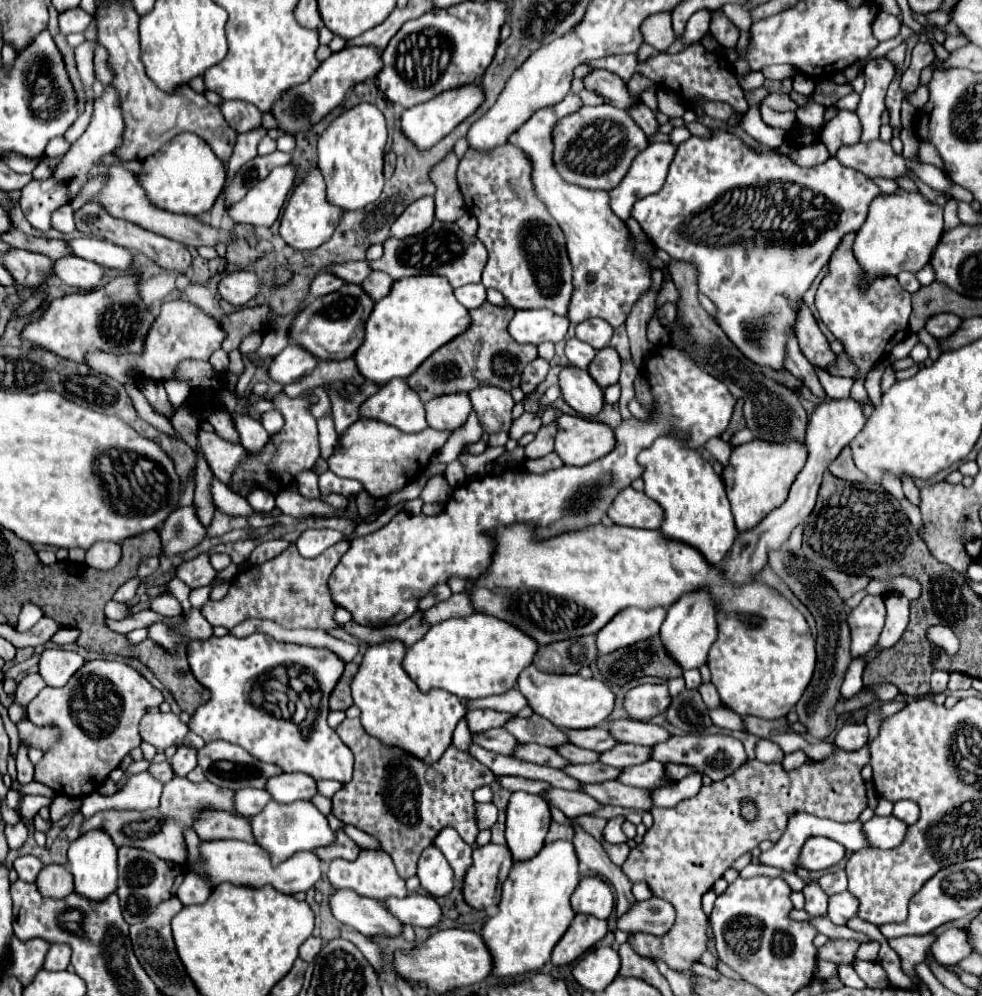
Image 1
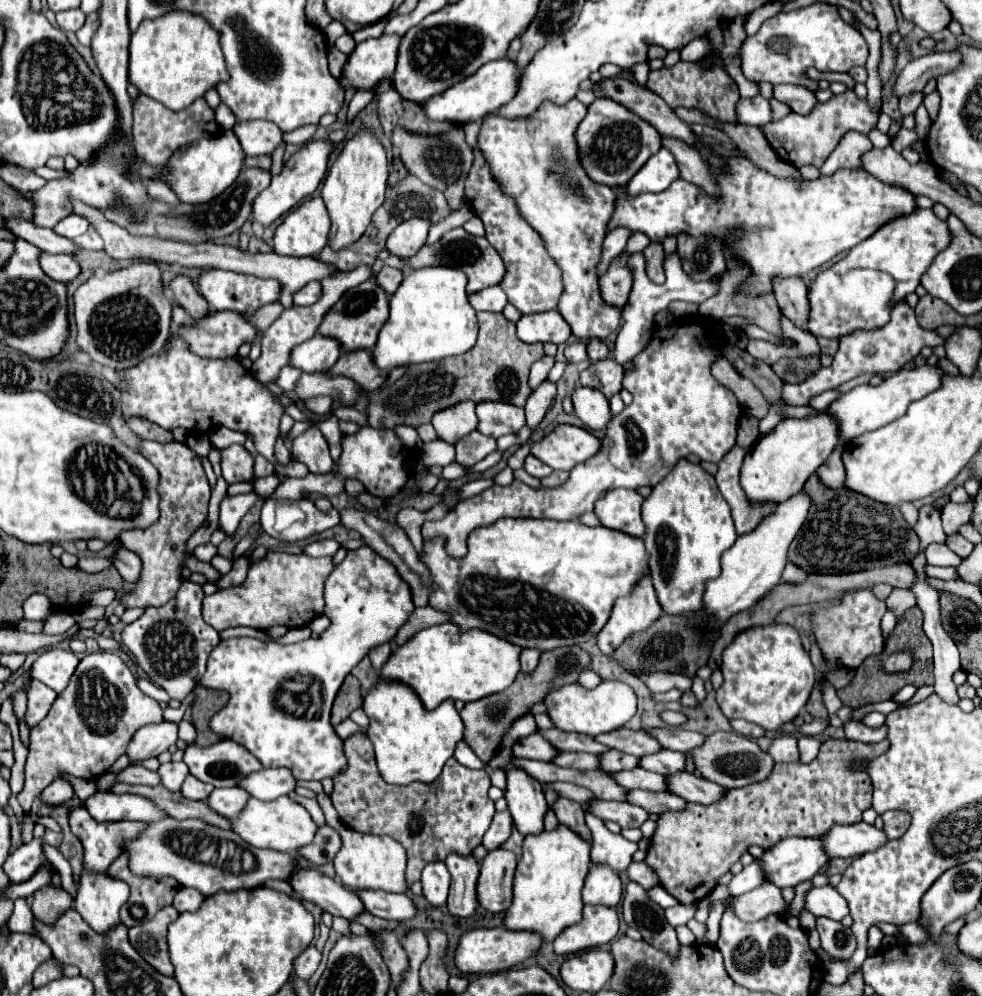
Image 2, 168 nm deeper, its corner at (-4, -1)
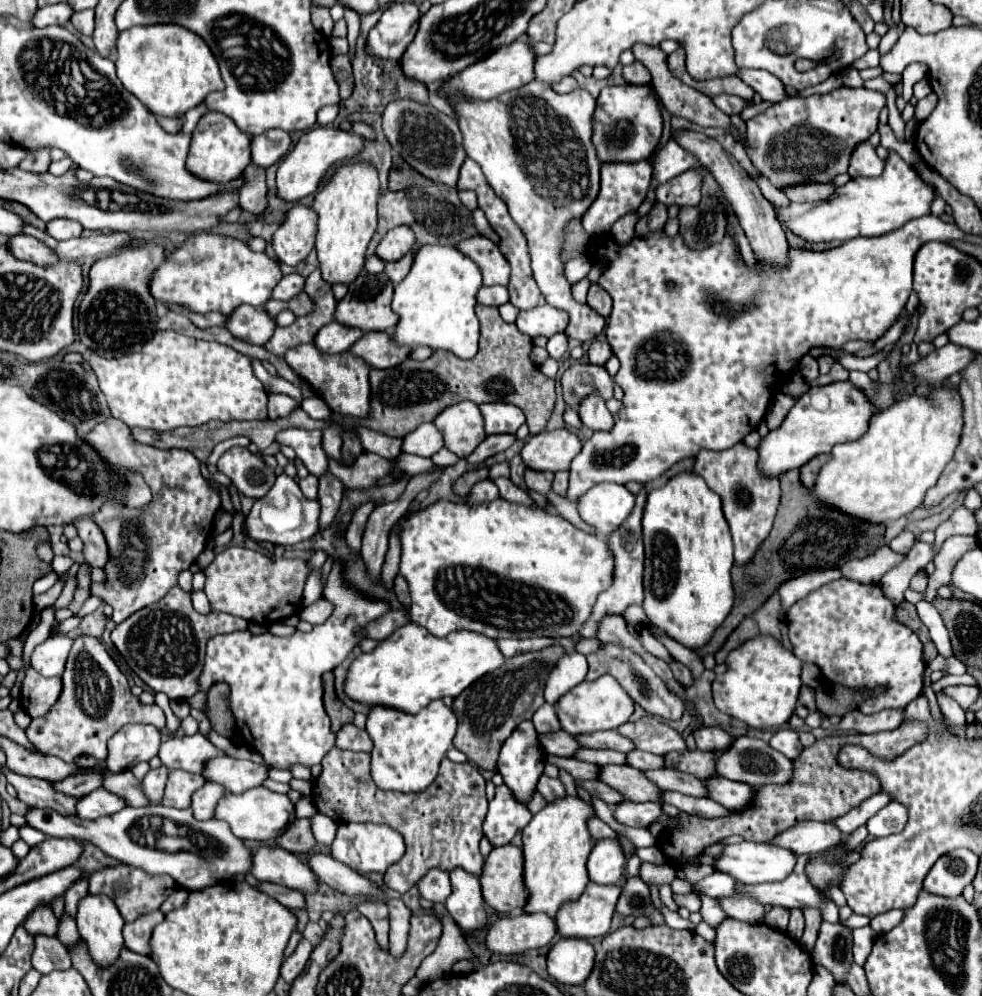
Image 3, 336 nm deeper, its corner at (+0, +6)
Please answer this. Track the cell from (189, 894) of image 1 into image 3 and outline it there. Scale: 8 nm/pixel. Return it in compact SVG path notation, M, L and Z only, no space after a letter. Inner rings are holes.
M175 889L175 891L163 901L163 905L161 905L159 909L161 909L163 913L169 913L169 911L181 907L181 905L185 903L185 899L187 899L187 891L183 891L183 889Z

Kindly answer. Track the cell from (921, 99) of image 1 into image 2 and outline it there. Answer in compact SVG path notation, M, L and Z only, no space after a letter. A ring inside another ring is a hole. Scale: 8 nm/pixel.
M931 92L923 98L923 106L927 108L929 116L935 120L937 118L937 112L939 112L939 94L937 92Z

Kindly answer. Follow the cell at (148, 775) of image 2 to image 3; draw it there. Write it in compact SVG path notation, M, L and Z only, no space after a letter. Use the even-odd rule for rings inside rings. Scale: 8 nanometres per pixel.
M75 775L75 777L67 777L65 781L55 781L53 789L57 789L59 793L67 793L71 797L85 797L87 793L95 791L97 787L101 787L101 777L99 775Z

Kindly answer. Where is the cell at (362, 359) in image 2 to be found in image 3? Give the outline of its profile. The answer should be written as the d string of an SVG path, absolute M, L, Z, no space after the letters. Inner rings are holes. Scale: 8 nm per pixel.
M369 331L351 347L351 353L363 357L373 369L389 369L403 363L411 349L393 345L393 337L387 331Z

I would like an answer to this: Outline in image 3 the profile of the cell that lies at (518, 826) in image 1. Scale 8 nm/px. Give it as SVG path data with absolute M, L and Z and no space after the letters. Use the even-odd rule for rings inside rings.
M523 721L503 743L499 755L497 771L521 803L531 799L545 765L545 751L537 737L533 723Z

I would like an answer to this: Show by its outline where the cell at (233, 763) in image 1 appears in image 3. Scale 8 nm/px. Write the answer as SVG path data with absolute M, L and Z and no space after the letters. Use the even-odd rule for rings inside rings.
M201 733L185 735L185 737L171 737L159 747L157 757L169 769L185 769L189 773L201 773L203 763L213 757L225 755L217 749L211 741L207 741Z

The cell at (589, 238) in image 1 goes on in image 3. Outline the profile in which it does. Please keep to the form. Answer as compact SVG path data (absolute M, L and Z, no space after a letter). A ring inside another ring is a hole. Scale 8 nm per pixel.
M531 81L521 89L513 89L509 93L503 93L503 97L495 97L489 101L469 99L461 93L447 95L447 101L455 111L459 131L463 133L463 149L467 157L479 163L483 175L487 177L487 183L493 187L497 197L505 201L511 219L517 223L517 227L523 231L527 239L533 277L545 301L569 313L571 321L565 329L565 335L579 339L581 343L595 339L601 333L605 319L599 317L599 313L595 313L587 303L581 305L571 297L571 285L563 275L563 261L559 259L559 255L561 255L563 227L573 217L581 217L599 193L601 163L597 161L597 151L593 149L593 141L591 141L593 113L597 101L585 89L575 89L571 93L559 95L543 81Z

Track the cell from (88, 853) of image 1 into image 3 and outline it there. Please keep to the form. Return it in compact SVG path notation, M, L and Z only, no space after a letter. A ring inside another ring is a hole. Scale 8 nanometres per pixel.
M87 895L81 899L77 911L77 929L81 939L87 943L95 965L109 967L113 961L117 961L123 949L123 925L125 921L109 897Z

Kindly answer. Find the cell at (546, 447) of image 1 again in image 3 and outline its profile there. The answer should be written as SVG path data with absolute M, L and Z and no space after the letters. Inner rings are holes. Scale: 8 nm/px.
M525 471L525 483L531 491L537 491L541 495L547 495L551 491L551 483L553 483L553 473L549 471Z

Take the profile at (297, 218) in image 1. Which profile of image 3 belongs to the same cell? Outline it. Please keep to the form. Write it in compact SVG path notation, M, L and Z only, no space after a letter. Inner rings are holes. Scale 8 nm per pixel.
M295 205L287 213L285 223L273 235L277 259L289 267L297 267L301 261L305 261L315 245L315 225L317 215L313 215L313 209Z

